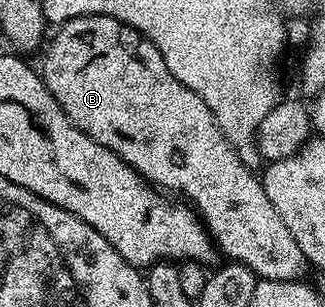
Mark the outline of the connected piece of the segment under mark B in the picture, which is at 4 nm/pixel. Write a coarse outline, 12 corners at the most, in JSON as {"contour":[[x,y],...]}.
{"contour":[[58,25],[61,110],[198,212],[259,280],[309,265],[262,179],[151,40]]}

